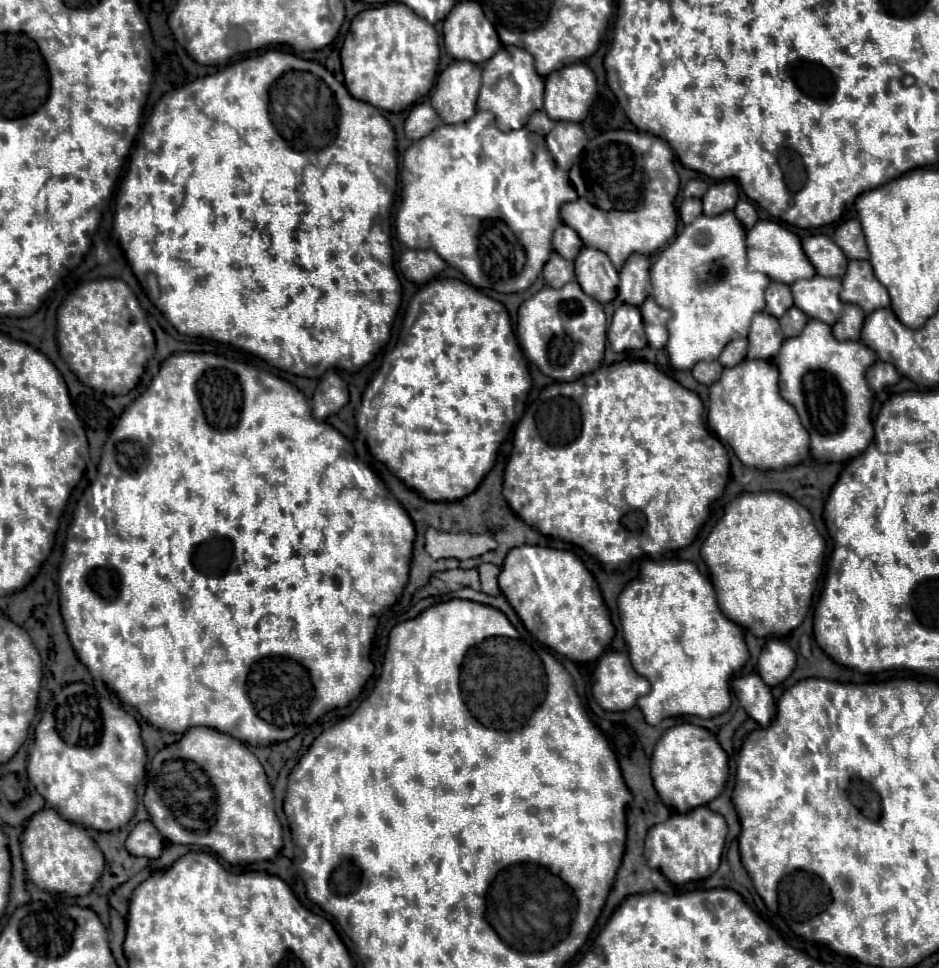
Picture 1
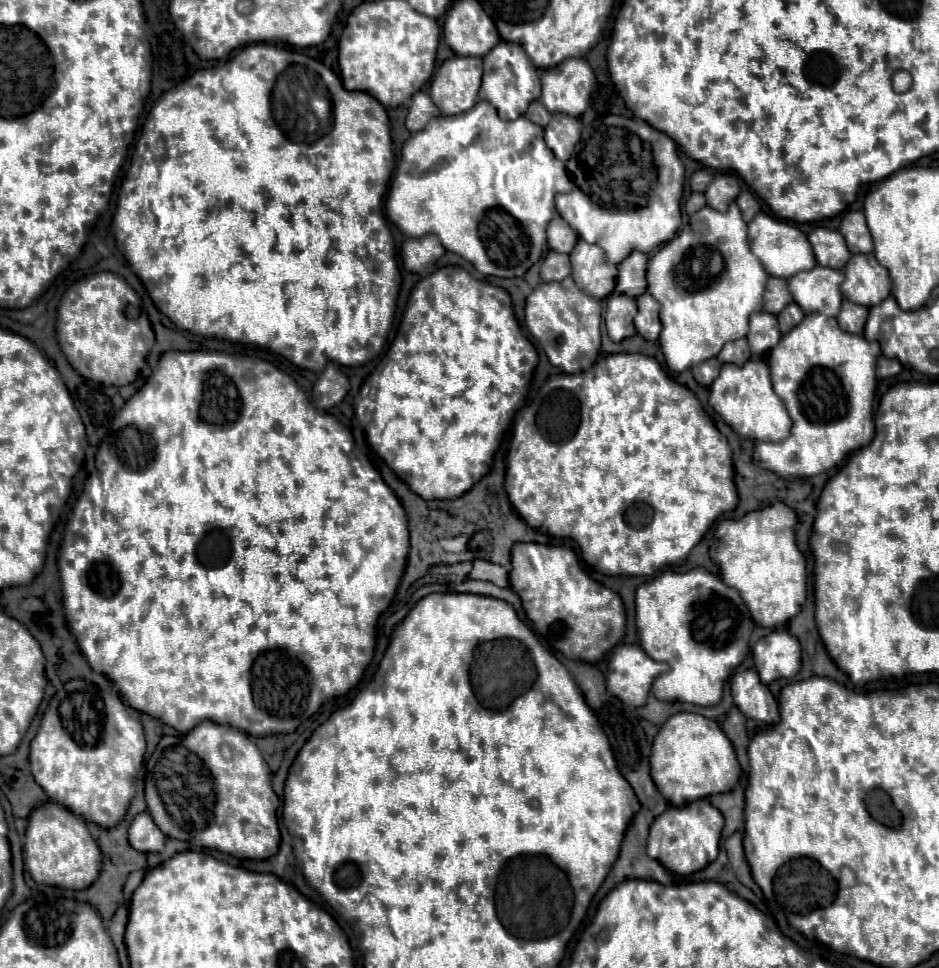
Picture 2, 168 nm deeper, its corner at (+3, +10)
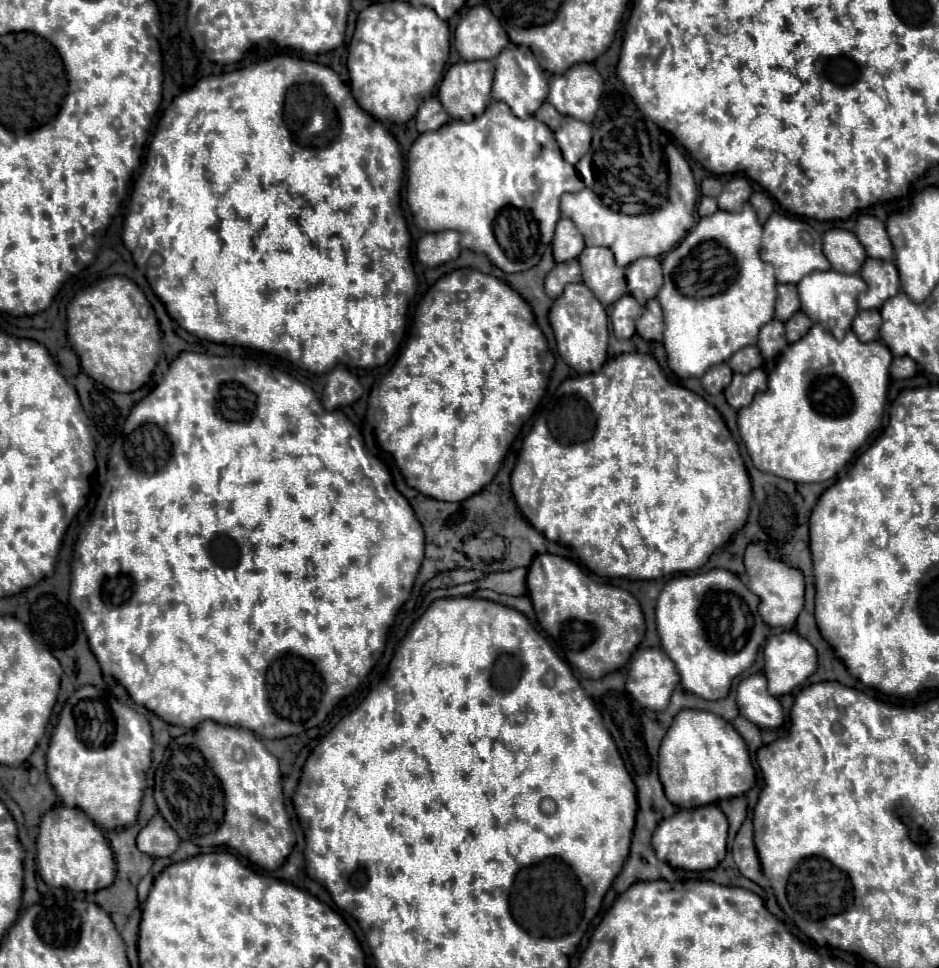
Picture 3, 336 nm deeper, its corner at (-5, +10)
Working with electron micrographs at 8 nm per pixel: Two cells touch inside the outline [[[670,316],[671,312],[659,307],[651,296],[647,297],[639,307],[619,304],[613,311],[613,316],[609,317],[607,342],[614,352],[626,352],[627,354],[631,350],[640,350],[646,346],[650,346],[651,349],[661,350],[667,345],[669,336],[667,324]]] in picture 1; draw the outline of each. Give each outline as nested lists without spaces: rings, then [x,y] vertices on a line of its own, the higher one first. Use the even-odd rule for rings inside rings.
[[[651,296],[645,299],[645,302],[639,306],[639,309],[648,346],[655,350],[665,348],[669,336],[667,324],[671,312],[659,307]]]
[[[619,304],[609,317],[607,342],[614,352],[630,353],[648,346],[639,307]]]

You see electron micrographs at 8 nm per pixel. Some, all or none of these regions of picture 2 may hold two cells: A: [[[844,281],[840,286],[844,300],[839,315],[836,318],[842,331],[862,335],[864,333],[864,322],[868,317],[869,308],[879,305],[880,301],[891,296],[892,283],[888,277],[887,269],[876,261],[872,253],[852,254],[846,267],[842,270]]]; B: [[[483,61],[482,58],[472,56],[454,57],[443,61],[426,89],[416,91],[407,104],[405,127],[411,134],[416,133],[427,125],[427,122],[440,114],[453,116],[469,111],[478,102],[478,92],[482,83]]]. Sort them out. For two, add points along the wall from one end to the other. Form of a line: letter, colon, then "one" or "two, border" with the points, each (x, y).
A: two, border (844, 298), (856, 302), (868, 308)
B: two, border (426, 88), (427, 94), (440, 113)

